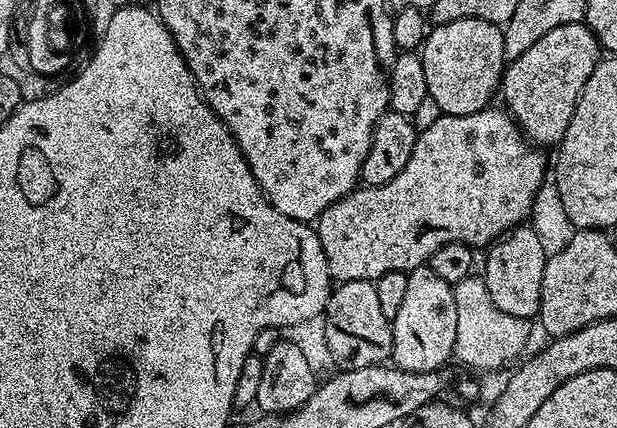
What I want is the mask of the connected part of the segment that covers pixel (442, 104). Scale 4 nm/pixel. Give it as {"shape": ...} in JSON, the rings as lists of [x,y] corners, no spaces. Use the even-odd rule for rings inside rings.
{"shape":[[[456,19],[456,23],[434,25],[422,43],[420,56],[424,63],[424,79],[428,83],[428,98],[442,115],[472,115],[487,108],[499,92],[502,75],[508,64],[504,51],[504,35],[499,26],[484,19]]]}

